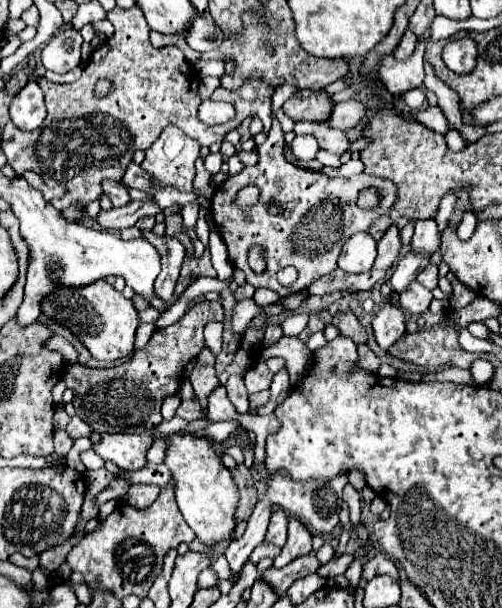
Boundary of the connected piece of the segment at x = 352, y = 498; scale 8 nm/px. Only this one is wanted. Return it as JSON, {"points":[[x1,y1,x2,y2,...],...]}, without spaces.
{"points":[[347,484,343,490,343,500,349,504,350,521,355,526,361,520,361,494,351,484]]}

